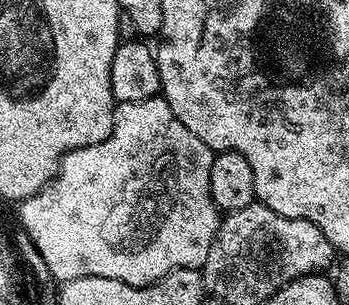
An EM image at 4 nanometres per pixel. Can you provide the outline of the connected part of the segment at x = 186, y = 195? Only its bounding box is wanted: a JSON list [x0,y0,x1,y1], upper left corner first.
[20,95,222,287]

